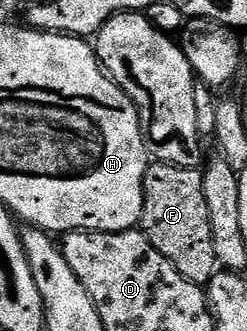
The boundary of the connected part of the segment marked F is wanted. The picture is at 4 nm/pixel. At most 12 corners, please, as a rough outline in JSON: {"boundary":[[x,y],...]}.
{"boundary":[[149,164],[139,228],[190,283],[218,272],[203,172]]}

